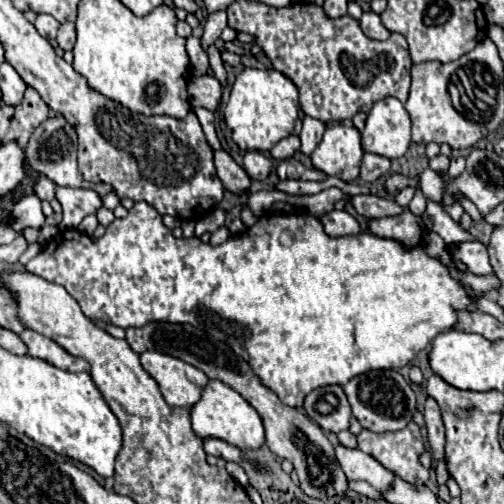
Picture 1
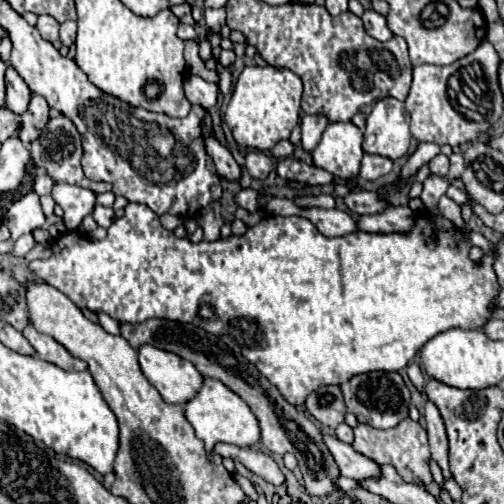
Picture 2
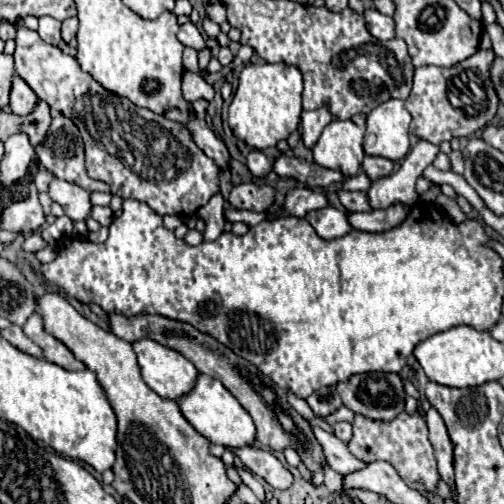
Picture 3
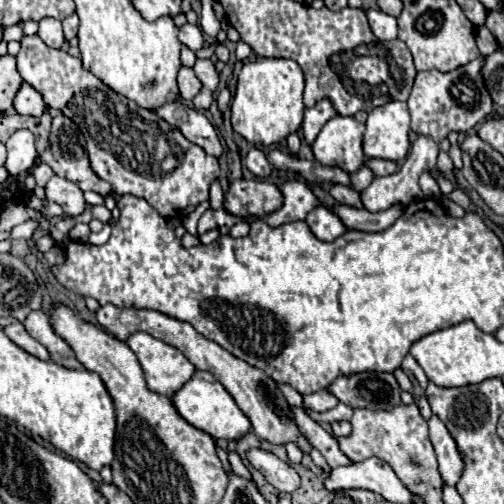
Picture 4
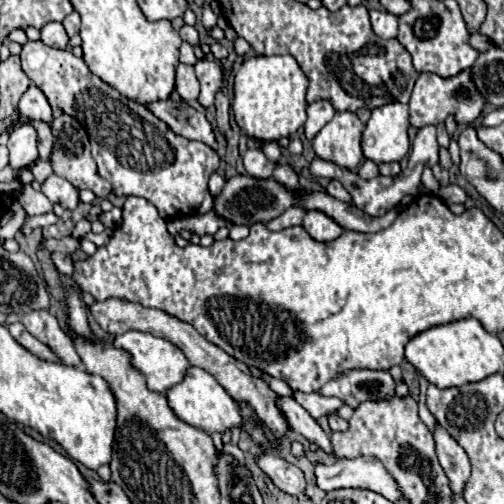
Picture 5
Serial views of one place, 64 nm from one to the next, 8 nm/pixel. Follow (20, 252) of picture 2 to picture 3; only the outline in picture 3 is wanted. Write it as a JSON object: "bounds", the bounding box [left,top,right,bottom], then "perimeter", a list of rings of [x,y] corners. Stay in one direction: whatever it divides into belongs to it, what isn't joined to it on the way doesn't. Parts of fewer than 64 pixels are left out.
{"bounds":[22,234,46,252],"perimeter":[[[40,234],[28,236],[28,238],[24,240],[24,244],[22,244],[22,248],[24,248],[26,252],[38,252],[38,250],[42,250],[44,246],[46,246],[46,242],[44,242],[44,238],[42,238]]]}

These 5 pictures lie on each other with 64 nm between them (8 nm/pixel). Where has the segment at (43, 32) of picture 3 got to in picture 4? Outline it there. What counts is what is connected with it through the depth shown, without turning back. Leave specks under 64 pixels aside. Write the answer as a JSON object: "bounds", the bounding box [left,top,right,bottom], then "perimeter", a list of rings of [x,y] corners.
{"bounds":[38,18,66,48],"perimeter":[[[44,18],[44,20],[40,20],[38,36],[50,48],[62,48],[64,42],[66,42],[64,32],[62,32],[62,22],[56,20],[56,18]]]}

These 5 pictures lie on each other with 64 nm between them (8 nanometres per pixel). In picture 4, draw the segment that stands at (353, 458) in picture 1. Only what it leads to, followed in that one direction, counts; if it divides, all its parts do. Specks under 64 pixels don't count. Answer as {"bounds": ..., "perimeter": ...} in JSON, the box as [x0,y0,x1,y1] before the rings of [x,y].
{"bounds":[292,406,350,468],"perimeter":[[[292,406],[292,416],[294,416],[294,422],[300,430],[300,434],[308,440],[310,446],[318,448],[320,454],[326,458],[326,462],[334,468],[334,466],[340,466],[340,464],[350,464],[350,460],[340,452],[338,448],[338,442],[332,434],[328,434],[318,422],[314,422],[304,408],[296,408]]]}

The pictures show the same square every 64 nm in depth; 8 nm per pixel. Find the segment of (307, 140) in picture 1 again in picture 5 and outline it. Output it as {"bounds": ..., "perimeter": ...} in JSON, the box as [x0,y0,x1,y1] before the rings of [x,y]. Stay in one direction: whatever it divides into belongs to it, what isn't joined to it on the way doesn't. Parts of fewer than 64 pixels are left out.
{"bounds":[304,100,336,140],"perimeter":[[[316,100],[308,106],[308,120],[304,124],[304,132],[306,138],[312,140],[336,114],[336,110],[332,108],[332,104],[328,100]]]}

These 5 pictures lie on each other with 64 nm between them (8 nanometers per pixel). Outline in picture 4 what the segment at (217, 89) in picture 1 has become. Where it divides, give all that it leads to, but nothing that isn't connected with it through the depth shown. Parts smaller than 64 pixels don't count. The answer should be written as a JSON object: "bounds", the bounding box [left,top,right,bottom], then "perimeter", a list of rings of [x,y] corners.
{"bounds":[178,66,202,102],"perimeter":[[[186,66],[180,68],[180,72],[178,72],[178,88],[180,88],[180,96],[182,96],[186,102],[190,102],[190,100],[200,92],[202,84],[200,84],[200,80],[196,78],[196,74],[194,74],[192,68],[186,68]]]}

